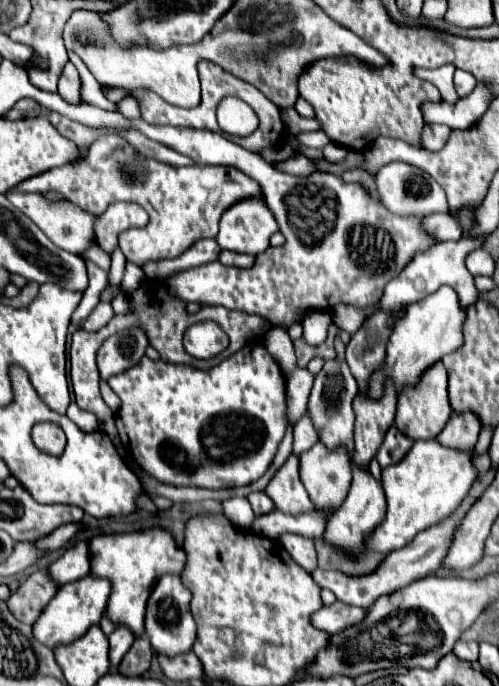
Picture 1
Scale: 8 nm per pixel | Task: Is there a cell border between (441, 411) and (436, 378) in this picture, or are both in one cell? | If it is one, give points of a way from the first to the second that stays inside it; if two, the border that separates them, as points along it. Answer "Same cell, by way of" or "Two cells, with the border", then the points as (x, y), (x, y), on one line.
Same cell, by way of (431, 401)

